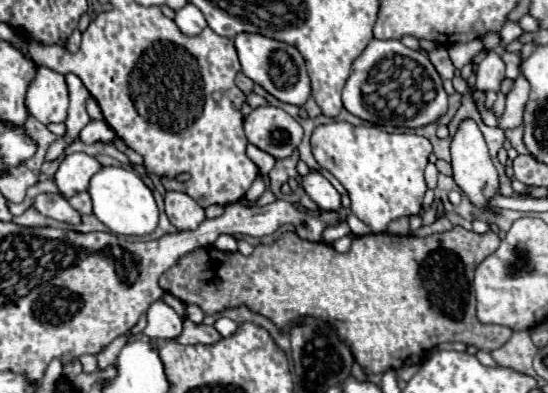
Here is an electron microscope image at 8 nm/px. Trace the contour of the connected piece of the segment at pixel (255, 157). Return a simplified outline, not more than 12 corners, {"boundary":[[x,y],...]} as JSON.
{"boundary":[[248,144],[246,154],[258,166],[260,174],[274,168],[270,154]]}

